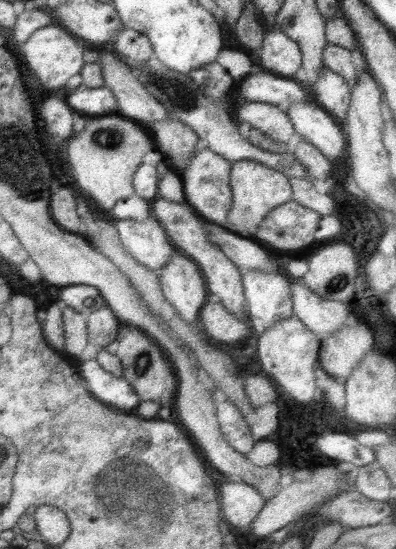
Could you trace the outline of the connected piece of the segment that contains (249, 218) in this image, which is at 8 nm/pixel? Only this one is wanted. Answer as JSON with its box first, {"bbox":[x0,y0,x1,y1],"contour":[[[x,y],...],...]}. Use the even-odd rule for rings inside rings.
{"bbox":[224,161,292,239],"contour":[[[236,161],[236,163],[232,163],[230,191],[232,191],[232,205],[226,213],[224,229],[228,233],[242,237],[242,239],[250,239],[246,229],[258,227],[264,221],[264,217],[268,215],[268,211],[276,209],[282,203],[292,201],[292,187],[288,183],[288,177],[276,169],[270,169],[262,163],[258,163],[258,161]],[[238,227],[244,227],[244,229],[238,229]]]}

